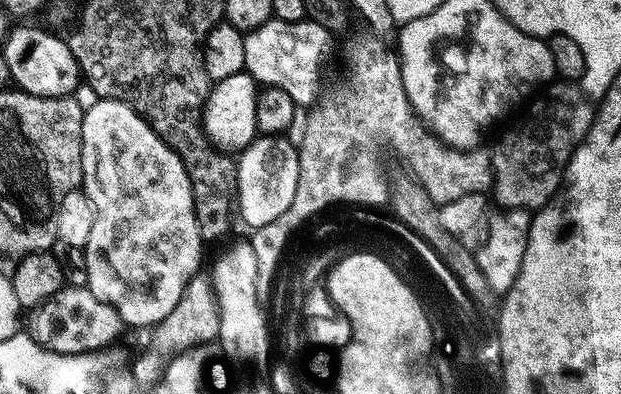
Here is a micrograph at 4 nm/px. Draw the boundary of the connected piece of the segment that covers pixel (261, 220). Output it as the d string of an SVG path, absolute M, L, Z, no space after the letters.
M259 135L238 154L239 206L238 216L252 230L264 227L288 210L297 190L299 151L283 135Z

